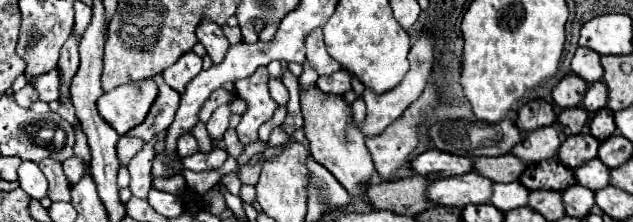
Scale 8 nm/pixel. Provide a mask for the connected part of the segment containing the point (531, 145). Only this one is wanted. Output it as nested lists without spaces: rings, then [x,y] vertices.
[[[552,125],[552,127],[540,127],[536,131],[524,133],[524,141],[516,145],[512,153],[530,165],[534,161],[538,163],[544,159],[556,159],[560,145],[562,145],[562,135]]]

